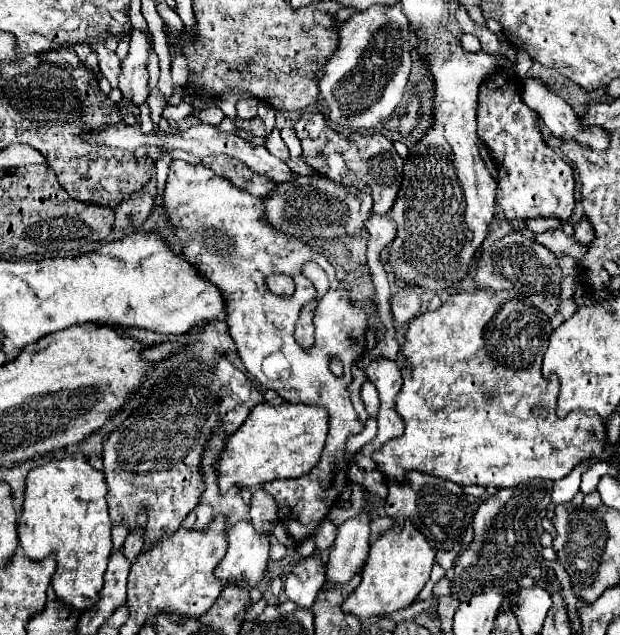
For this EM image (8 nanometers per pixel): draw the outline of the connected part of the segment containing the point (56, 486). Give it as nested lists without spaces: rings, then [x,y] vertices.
[[[75,453],[67,459],[35,467],[27,475],[25,501],[19,517],[19,545],[27,559],[57,557],[53,589],[57,599],[75,611],[89,611],[103,589],[103,575],[111,557],[111,519],[107,513],[105,475]]]

